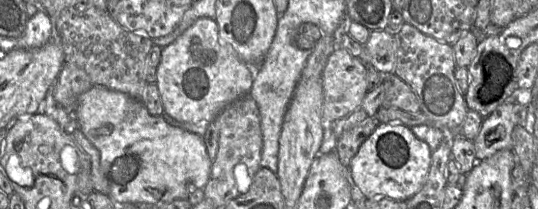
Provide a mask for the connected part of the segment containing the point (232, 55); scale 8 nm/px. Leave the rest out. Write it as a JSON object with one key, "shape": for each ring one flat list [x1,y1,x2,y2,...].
{"shape":[[201,17,174,42,162,48,156,84,164,112,180,122,211,122,229,104,249,94,254,81,255,69,246,64,235,50,220,38,215,19]]}

